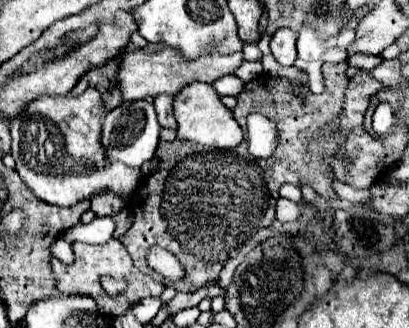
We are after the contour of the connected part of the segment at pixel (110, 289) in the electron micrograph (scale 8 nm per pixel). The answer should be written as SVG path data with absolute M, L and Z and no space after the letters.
M102 277L102 287L104 287L104 291L108 293L108 295L112 295L112 297L116 297L116 295L120 295L120 293L124 293L126 291L126 281L122 281L122 279L112 279L112 277Z

